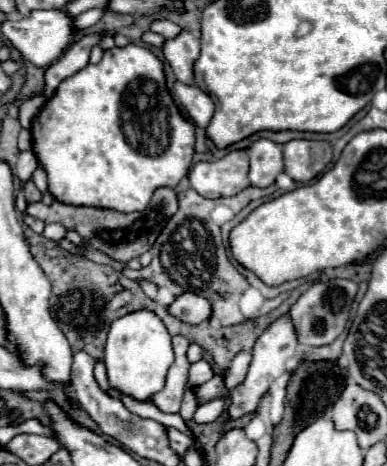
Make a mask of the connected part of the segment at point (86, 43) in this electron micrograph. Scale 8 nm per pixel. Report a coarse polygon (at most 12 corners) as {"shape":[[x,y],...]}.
{"shape":[[86,35],[44,73],[44,95],[88,65],[90,49],[102,35]]}

